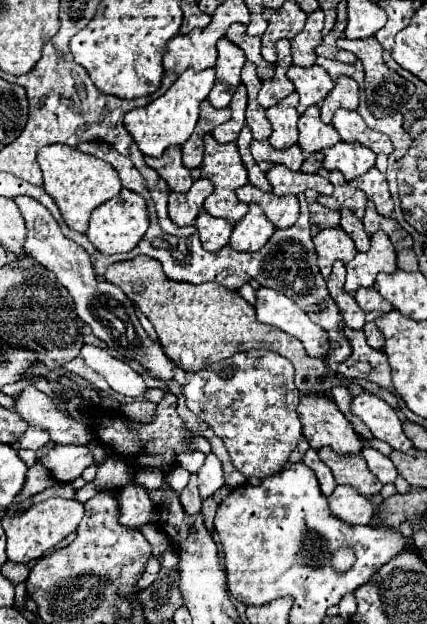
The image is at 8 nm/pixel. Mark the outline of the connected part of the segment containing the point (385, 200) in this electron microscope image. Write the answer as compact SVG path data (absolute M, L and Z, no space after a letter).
M371 168L367 174L351 180L349 184L353 188L363 190L367 194L367 198L375 204L375 208L377 208L377 212L381 216L391 216L391 212L393 212L393 198L389 194L385 176L377 168Z

